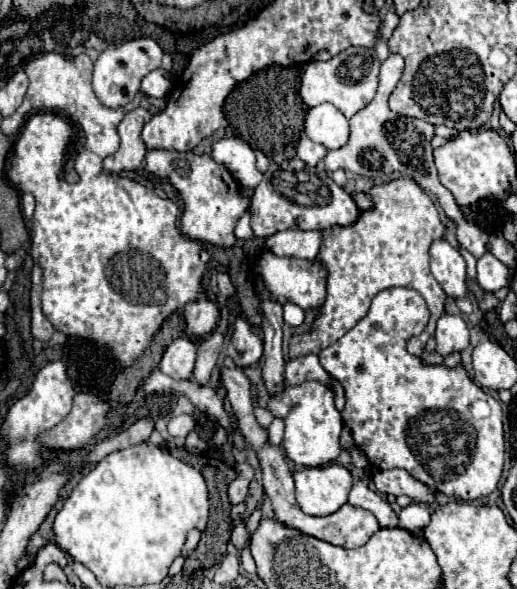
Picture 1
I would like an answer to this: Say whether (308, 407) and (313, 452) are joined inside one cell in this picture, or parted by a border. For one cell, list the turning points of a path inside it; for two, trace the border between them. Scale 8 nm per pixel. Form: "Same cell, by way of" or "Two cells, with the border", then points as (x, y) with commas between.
Same cell, by way of (309, 431), (320, 439)

